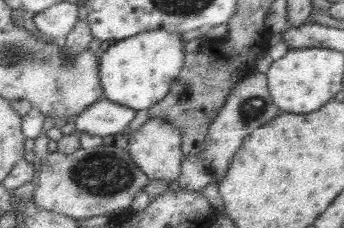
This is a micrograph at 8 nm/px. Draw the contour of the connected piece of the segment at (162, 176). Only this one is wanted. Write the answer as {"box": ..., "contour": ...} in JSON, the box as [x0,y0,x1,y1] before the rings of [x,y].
{"box":[129,117,185,183],"contour":[[[160,117],[150,118],[138,131],[129,138],[129,151],[137,165],[141,167],[151,179],[166,180],[169,183],[178,180],[184,169],[185,150],[184,134],[169,120]]]}

